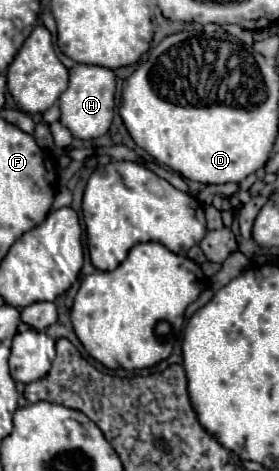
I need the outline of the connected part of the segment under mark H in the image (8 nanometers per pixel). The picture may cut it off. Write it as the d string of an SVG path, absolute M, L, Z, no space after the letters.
M76 64L70 70L70 84L66 92L60 96L60 122L72 132L74 138L92 140L100 138L108 132L112 118L114 118L114 90L116 90L116 76L112 70L102 66L88 66Z

